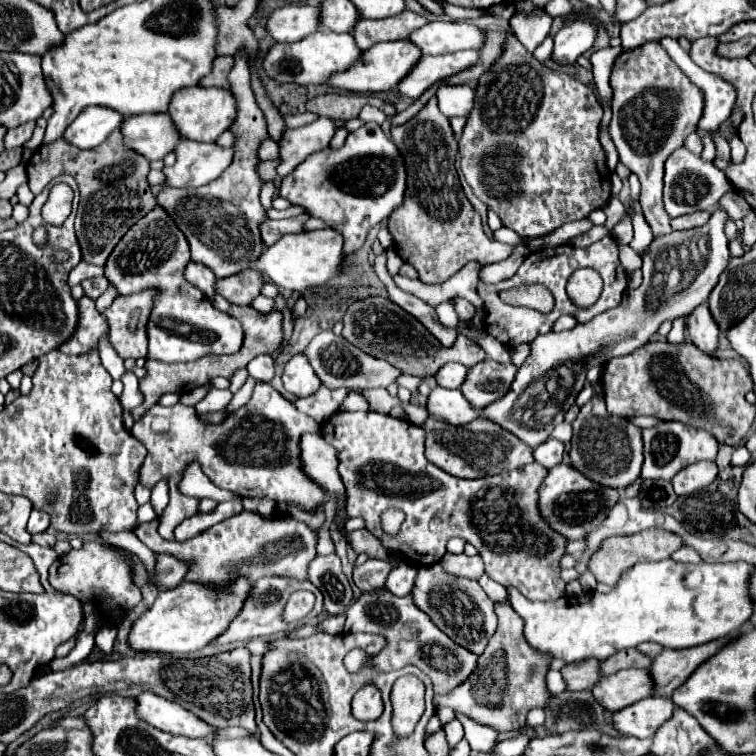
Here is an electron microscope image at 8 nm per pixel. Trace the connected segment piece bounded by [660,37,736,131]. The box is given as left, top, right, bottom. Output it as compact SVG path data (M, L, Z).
M664 37L664 39L660 39L660 45L678 63L678 67L704 91L706 109L704 109L704 115L702 115L698 129L716 131L732 113L732 107L736 103L736 87L732 83L724 81L720 75L714 75L714 73L700 69L690 59L690 55L678 45L676 39Z

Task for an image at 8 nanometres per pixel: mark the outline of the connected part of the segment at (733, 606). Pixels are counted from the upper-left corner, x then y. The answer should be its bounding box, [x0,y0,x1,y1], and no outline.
[510,559,754,663]

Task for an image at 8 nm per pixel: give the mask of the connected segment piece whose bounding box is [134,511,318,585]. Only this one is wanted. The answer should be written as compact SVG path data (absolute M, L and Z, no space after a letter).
M242 511L240 515L224 519L218 525L210 527L206 533L200 533L198 537L184 543L164 541L158 535L158 519L150 523L140 523L134 533L154 553L170 553L178 559L192 561L192 569L184 577L186 581L218 581L218 585L242 575L250 577L252 581L258 581L258 577L266 575L298 577L300 581L304 581L308 579L306 565L310 557L314 557L318 543L318 533L306 523L294 517L266 519L254 511Z

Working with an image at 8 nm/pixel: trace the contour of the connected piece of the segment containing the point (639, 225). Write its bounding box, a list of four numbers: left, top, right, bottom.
[629,214,653,253]

